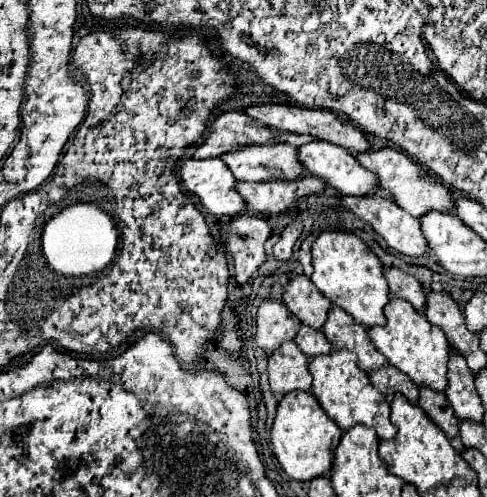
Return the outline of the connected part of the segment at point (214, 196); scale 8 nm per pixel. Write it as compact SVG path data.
M216 157L186 159L180 167L180 179L186 191L196 195L212 215L238 215L246 205L234 191L236 179L230 169Z

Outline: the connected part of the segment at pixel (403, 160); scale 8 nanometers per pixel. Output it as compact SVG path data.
M378 147L378 149L368 149L356 155L356 159L360 161L360 165L364 165L364 169L376 173L378 177L378 185L382 189L386 189L392 197L392 201L396 205L400 205L402 209L406 209L410 215L414 217L422 217L428 211L442 211L448 213L452 211L452 197L450 197L450 189L446 185L442 185L436 177L432 177L424 167L420 167L416 161L412 161L406 153L396 151L392 147Z

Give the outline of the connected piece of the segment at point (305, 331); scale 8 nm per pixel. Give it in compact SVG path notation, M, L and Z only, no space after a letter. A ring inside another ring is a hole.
M302 325L300 327L300 331L296 333L294 341L300 347L300 351L304 355L308 355L308 357L322 355L322 353L330 353L330 349L332 349L332 345L324 337L324 333L320 329L312 329L308 325Z

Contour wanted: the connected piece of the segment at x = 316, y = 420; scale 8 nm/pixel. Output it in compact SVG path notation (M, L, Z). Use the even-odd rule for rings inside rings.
M290 391L282 397L282 401L278 403L278 409L276 409L276 417L274 417L274 423L272 423L272 431L270 431L270 443L272 443L272 449L274 449L274 455L276 459L280 461L284 473L296 481L310 481L312 477L316 475L324 475L330 465L332 465L332 453L336 449L336 445L340 443L340 437L342 437L342 429L324 413L324 409L320 407L320 403L316 401L316 397L312 397L310 393L306 391Z

